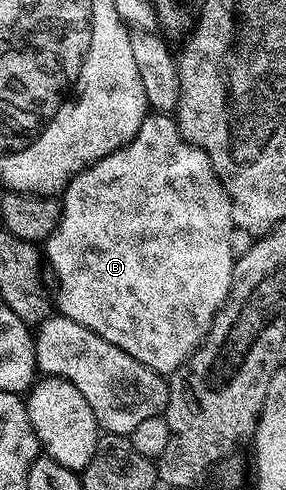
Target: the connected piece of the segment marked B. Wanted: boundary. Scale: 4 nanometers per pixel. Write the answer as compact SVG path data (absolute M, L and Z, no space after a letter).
M153 111L143 119L139 131L130 139L127 145L124 145L119 151L115 151L111 155L99 159L94 165L87 167L79 175L75 175L71 178L69 184L65 186L63 192L60 194L59 200L61 203L61 218L59 219L59 223L55 227L53 234L51 234L43 243L43 257L47 262L47 269L49 267L50 271L53 272L54 279L57 280L57 303L55 299L56 312L65 316L67 319L73 319L76 323L81 323L83 327L87 327L93 332L97 332L99 336L102 336L108 343L113 343L115 347L119 347L120 351L125 351L127 355L131 355L132 359L138 360L141 364L145 364L151 371L157 374L171 375L195 350L197 350L201 340L203 340L206 333L209 332L209 328L213 326L213 319L216 317L217 312L220 311L221 306L225 304L225 300L229 294L229 288L231 287L231 279L233 278L233 262L235 260L231 247L231 235L235 228L233 224L233 204L227 195L227 191L223 187L223 183L217 177L217 172L211 163L211 159L202 149L195 147L191 143L187 143L183 139L183 135L179 131L176 120L174 120L172 116L166 115L164 112Z

